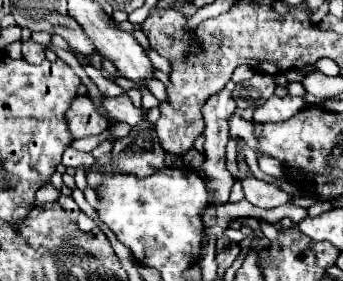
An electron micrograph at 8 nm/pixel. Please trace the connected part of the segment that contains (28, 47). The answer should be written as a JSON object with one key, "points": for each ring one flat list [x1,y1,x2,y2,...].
{"points":[[33,40,23,42,23,58,29,64,41,64,45,60,45,48,41,44,35,44]]}

